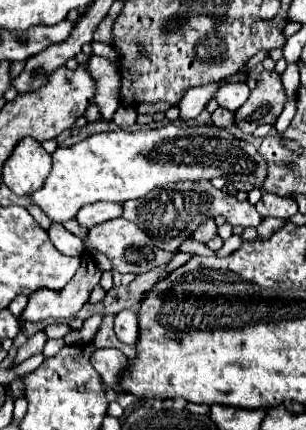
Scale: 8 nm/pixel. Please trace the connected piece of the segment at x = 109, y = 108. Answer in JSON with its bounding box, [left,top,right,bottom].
[87,55,121,119]

